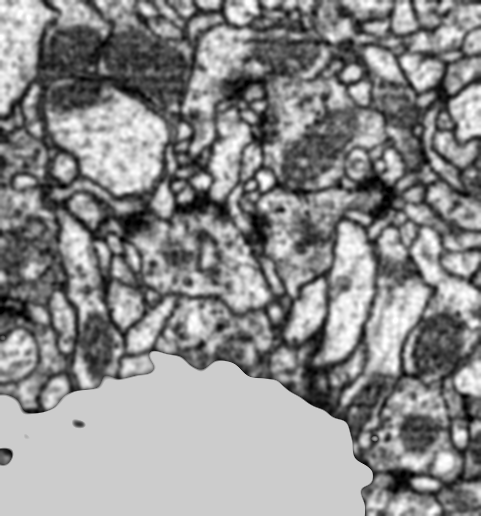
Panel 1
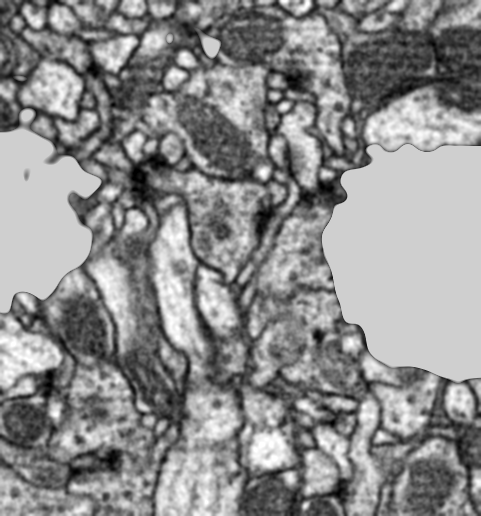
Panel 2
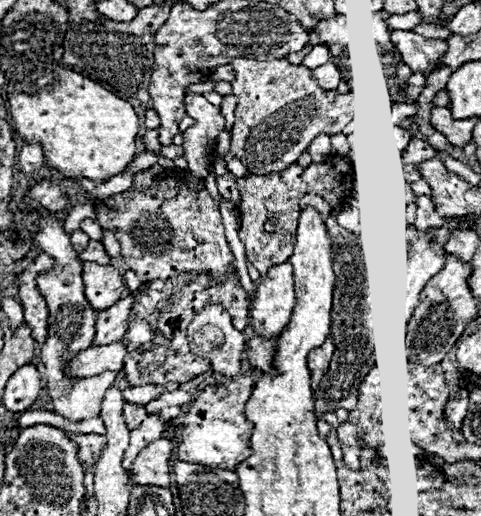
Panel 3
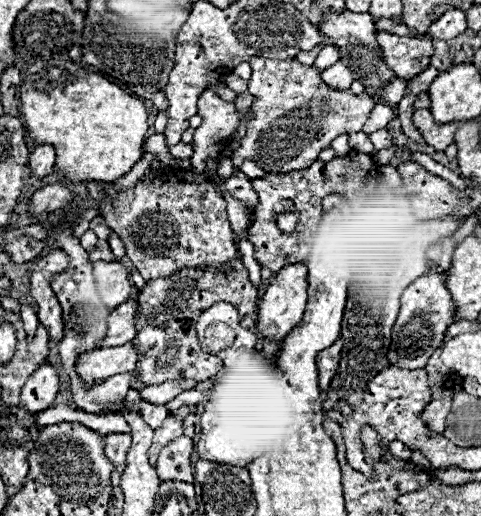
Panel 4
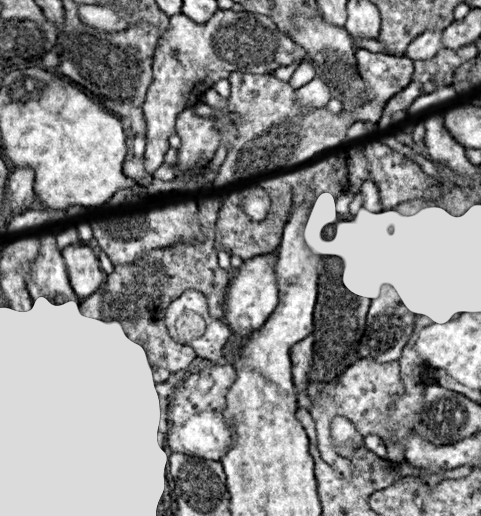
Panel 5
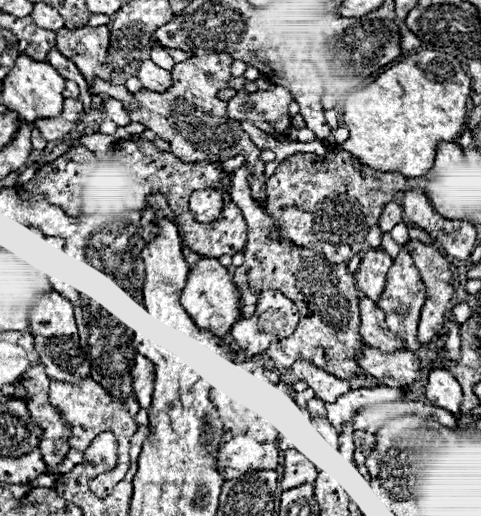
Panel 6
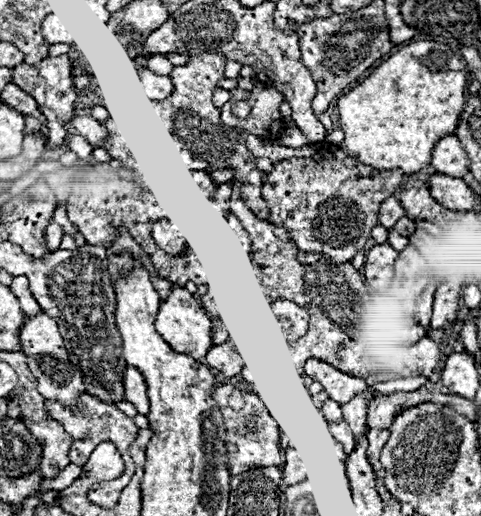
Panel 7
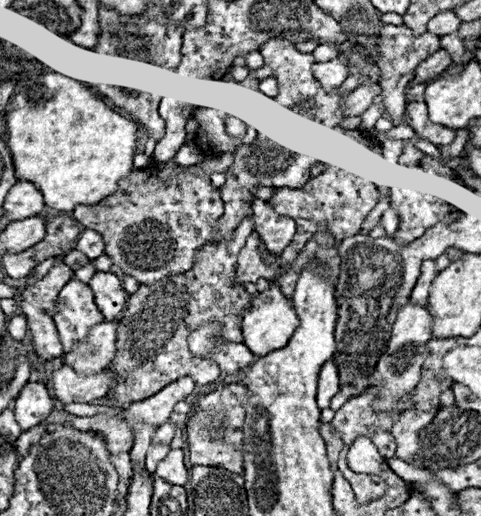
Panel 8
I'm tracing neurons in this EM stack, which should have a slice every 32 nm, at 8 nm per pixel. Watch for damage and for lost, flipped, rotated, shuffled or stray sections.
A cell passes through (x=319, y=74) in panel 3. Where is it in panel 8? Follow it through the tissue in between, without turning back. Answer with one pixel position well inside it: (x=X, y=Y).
(x=331, y=76)

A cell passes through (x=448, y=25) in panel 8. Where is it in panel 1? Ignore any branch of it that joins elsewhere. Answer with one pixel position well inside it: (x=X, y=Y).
(x=477, y=42)

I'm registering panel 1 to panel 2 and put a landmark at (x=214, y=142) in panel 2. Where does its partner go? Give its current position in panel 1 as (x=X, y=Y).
(x=315, y=156)

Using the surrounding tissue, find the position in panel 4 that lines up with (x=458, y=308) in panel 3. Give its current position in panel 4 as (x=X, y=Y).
(x=441, y=310)

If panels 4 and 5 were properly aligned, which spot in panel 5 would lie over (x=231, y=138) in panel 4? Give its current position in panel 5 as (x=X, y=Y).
(x=212, y=159)

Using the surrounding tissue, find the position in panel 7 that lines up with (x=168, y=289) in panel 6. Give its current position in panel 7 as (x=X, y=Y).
(x=140, y=315)

